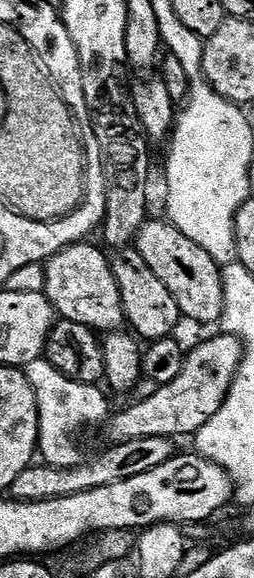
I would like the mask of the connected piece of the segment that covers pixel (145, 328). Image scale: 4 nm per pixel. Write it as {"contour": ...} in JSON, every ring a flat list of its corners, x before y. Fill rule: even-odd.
{"contour":[[126,247,115,253,118,254,113,254,112,264,129,328,146,343,171,336,175,332,173,329,177,327,178,321,183,320,176,299,172,299,172,291,168,291,163,281,152,272,152,267,144,263,137,248]]}

